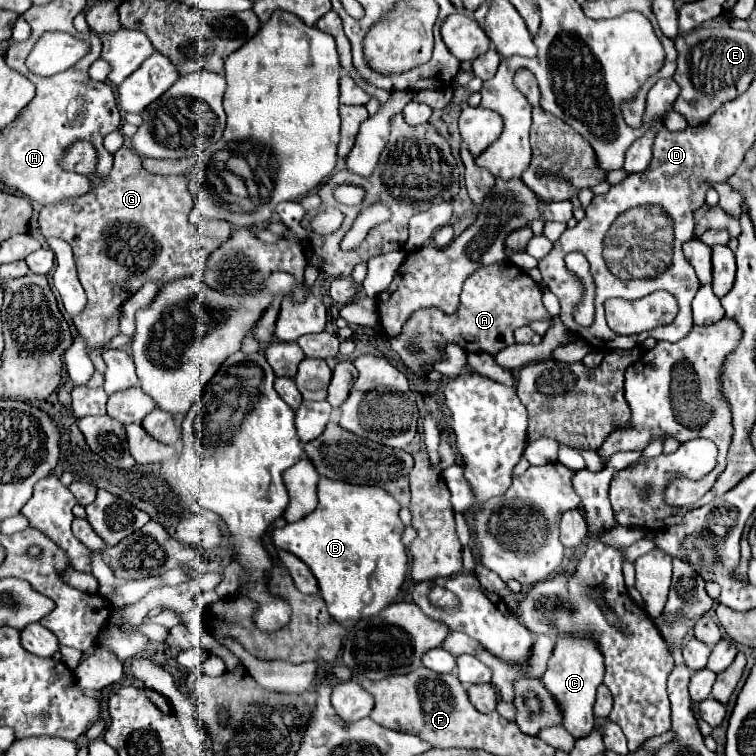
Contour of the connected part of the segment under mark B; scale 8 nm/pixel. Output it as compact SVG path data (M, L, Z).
M326 477L318 483L318 507L304 519L288 523L282 529L272 531L272 541L276 547L286 549L300 557L314 577L318 579L320 593L326 601L328 613L338 623L360 621L378 615L382 609L394 603L398 591L408 577L408 553L402 543L404 523L398 517L400 503L394 501L386 491L368 485L352 485L342 481L330 481Z

